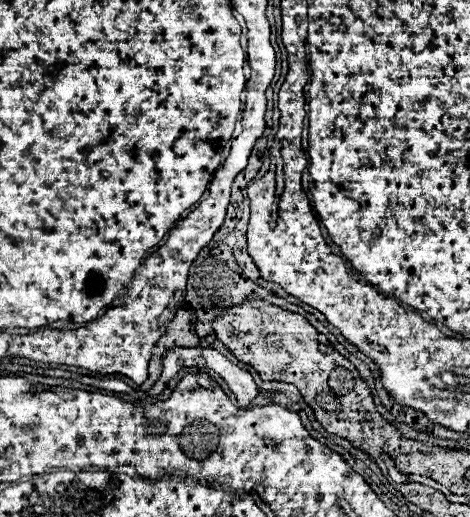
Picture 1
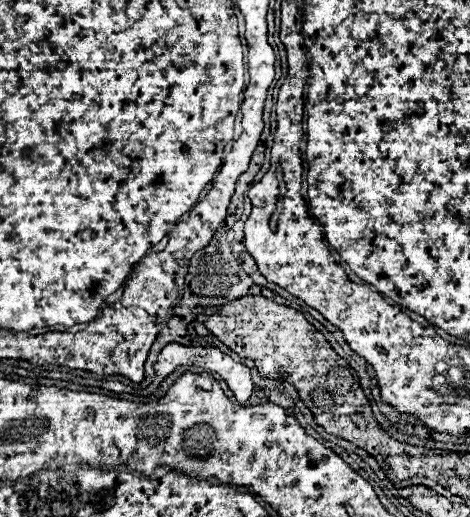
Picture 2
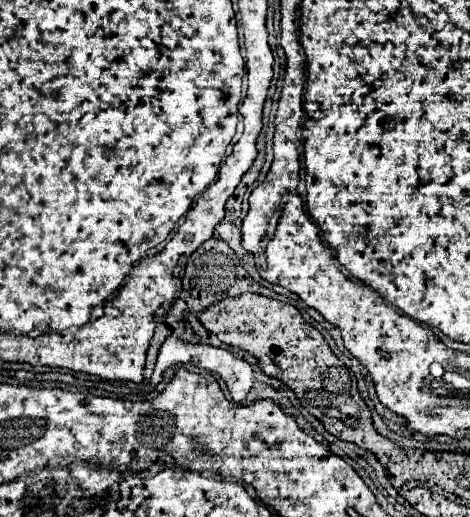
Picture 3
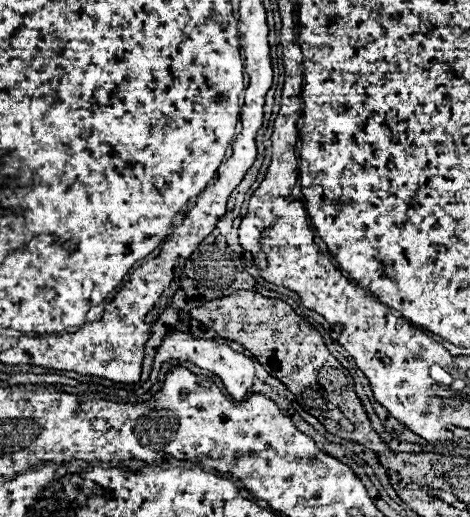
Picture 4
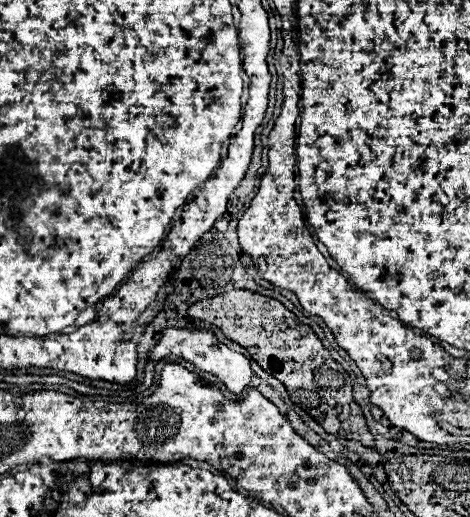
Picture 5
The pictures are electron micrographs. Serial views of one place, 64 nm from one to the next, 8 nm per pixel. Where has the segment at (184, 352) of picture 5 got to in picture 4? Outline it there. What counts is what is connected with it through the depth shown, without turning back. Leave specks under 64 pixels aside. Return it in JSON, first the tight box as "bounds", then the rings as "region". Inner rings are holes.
{"bounds":[148,332,254,400],"region":[[[168,332],[168,334],[164,336],[162,344],[160,344],[158,350],[156,350],[154,364],[152,364],[152,372],[150,372],[150,378],[148,378],[148,386],[156,384],[160,366],[162,366],[166,360],[174,360],[174,358],[176,358],[176,360],[192,362],[192,364],[196,364],[198,368],[216,374],[216,376],[224,382],[226,390],[232,394],[234,400],[244,400],[248,388],[250,388],[252,382],[254,382],[254,362],[252,362],[248,356],[244,356],[244,354],[240,354],[240,352],[234,352],[234,350],[228,348],[226,344],[216,344],[214,340],[196,338],[196,336],[188,334],[188,332]]]}

